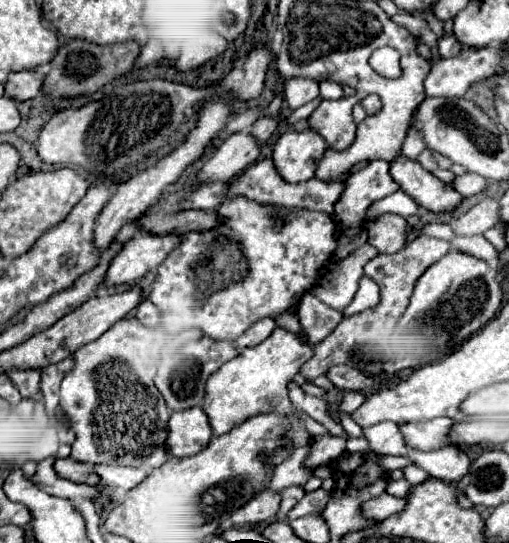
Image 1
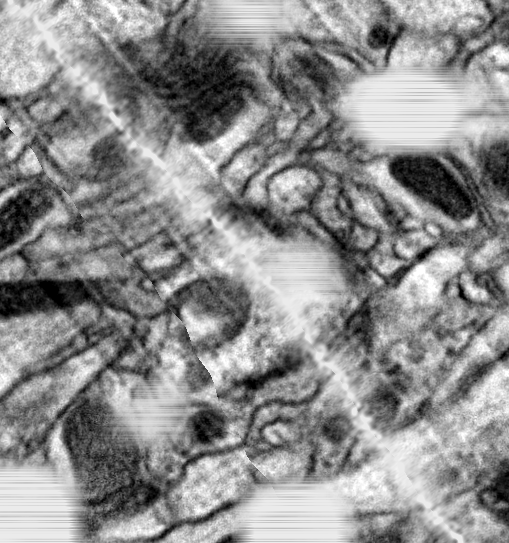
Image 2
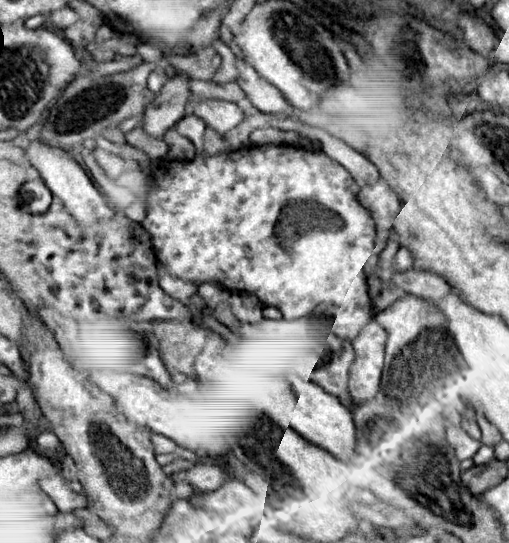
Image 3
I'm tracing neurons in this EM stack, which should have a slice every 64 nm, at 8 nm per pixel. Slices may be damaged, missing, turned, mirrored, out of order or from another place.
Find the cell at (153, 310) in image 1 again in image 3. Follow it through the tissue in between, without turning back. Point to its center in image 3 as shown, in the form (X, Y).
(363, 378)

